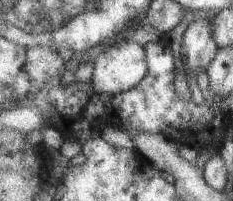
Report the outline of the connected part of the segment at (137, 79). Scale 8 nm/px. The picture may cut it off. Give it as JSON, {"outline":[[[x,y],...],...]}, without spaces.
{"outline":[[[124,40],[104,51],[95,59],[92,87],[98,95],[120,93],[134,89],[149,73],[148,55],[144,46]]]}

